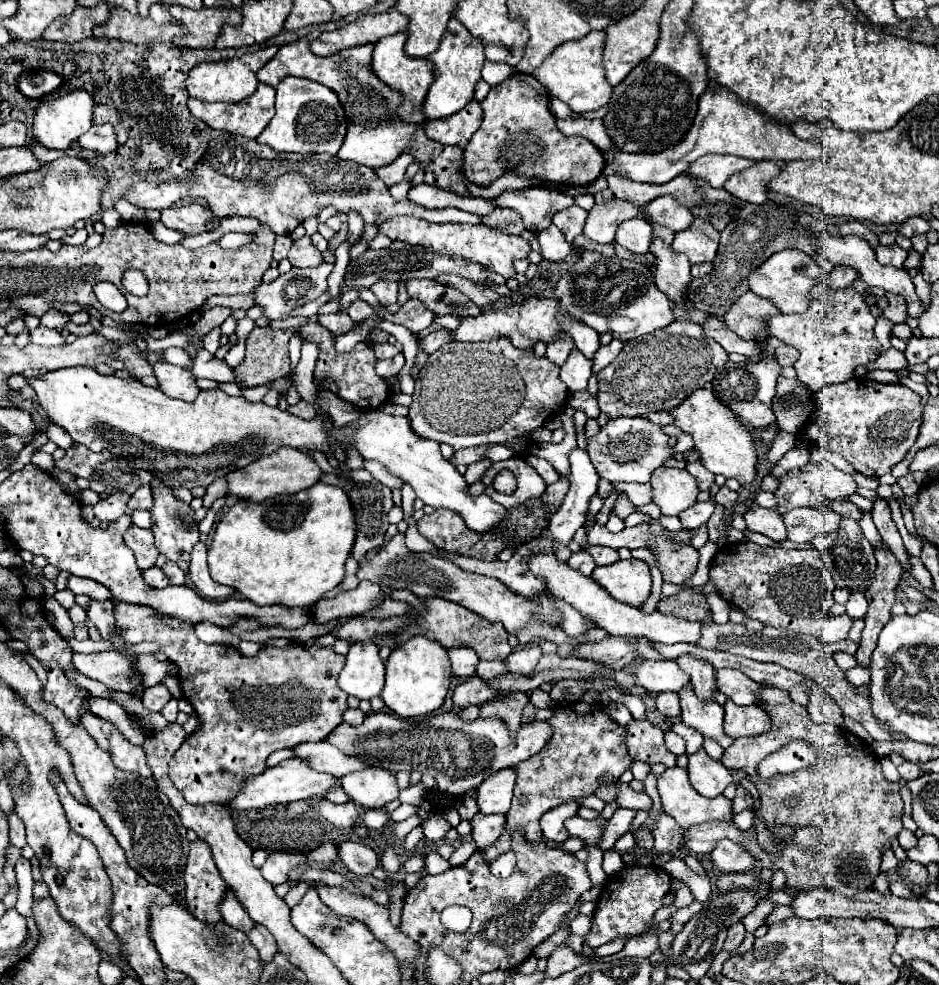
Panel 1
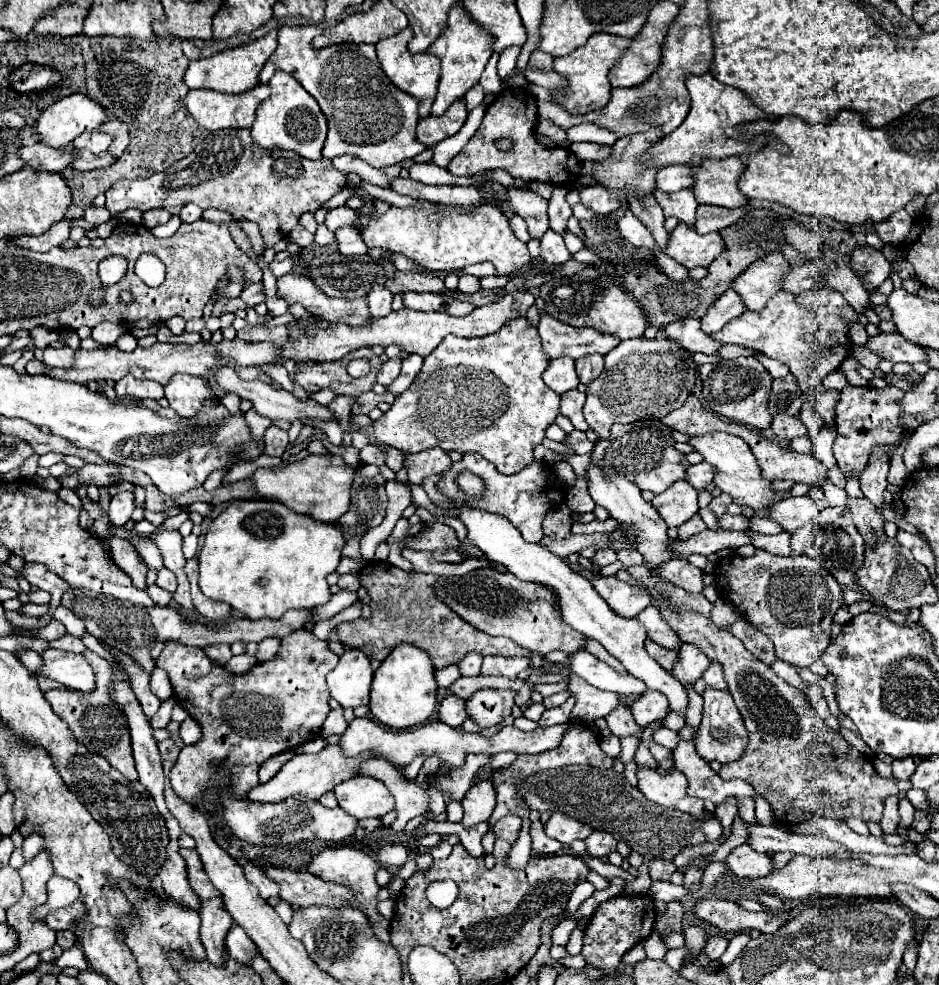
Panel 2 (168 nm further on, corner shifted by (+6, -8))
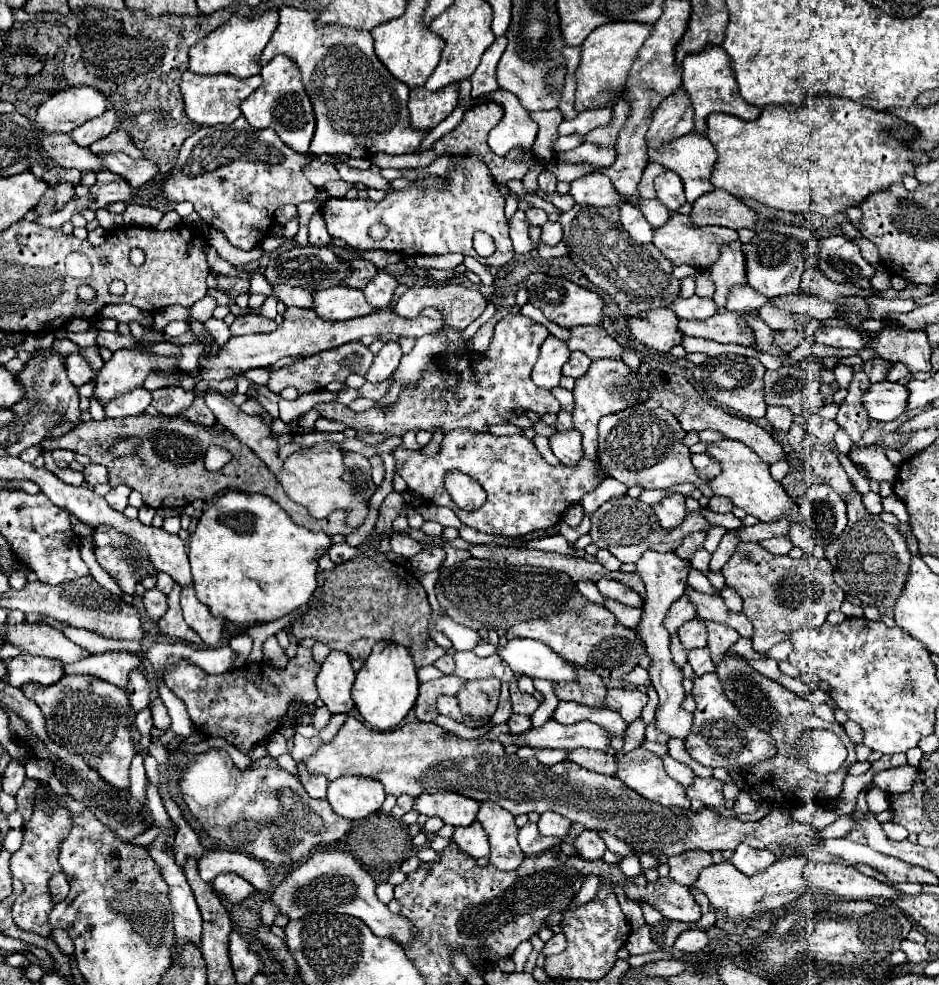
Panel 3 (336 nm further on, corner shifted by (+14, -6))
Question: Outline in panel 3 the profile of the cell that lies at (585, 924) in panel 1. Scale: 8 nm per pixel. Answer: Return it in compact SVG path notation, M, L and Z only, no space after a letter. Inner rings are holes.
M554 934L554 936L546 942L546 946L544 946L542 954L546 954L546 956L560 954L564 948L566 948L566 938L564 938L564 934Z

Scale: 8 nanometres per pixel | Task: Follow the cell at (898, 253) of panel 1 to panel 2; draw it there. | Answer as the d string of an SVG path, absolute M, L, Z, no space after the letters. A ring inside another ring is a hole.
M858 246L852 254L848 254L850 270L870 286L882 286L882 282L890 276L890 262L884 254L872 246ZM866 268L866 274L864 274Z

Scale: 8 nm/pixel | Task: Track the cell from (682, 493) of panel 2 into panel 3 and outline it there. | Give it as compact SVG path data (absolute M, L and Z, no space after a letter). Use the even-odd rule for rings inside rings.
M672 492L664 496L658 504L654 504L652 510L660 520L660 526L666 530L672 530L678 524L682 524L682 520L686 518L686 496Z

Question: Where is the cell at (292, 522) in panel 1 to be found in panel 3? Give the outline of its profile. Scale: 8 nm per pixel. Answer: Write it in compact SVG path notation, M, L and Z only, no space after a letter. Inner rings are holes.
M226 492L198 520L190 538L188 556L192 566L196 598L206 604L214 616L234 624L250 626L278 620L310 602L316 590L318 558L332 546L332 538L324 532L310 532L294 524L288 514L264 494Z

